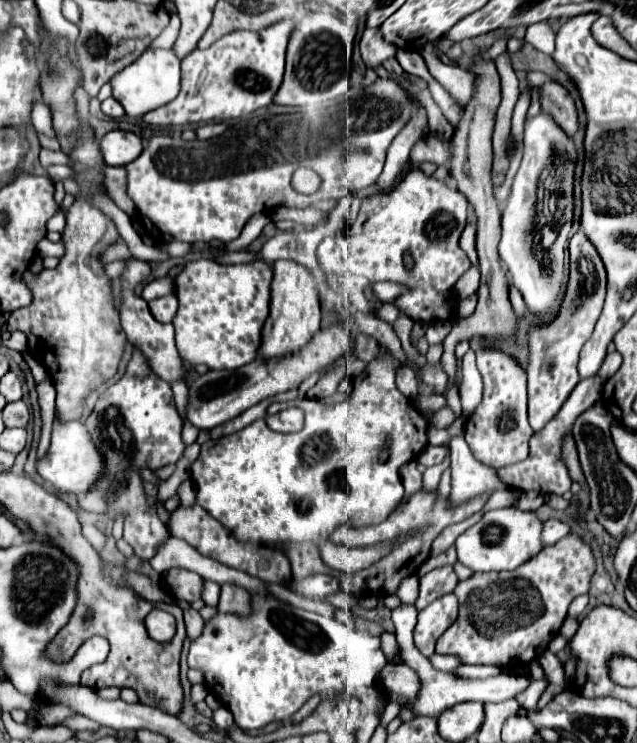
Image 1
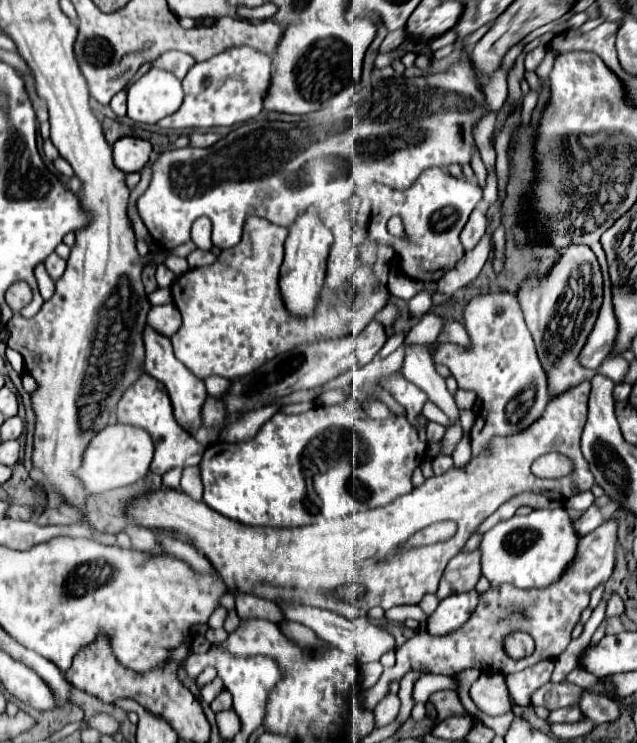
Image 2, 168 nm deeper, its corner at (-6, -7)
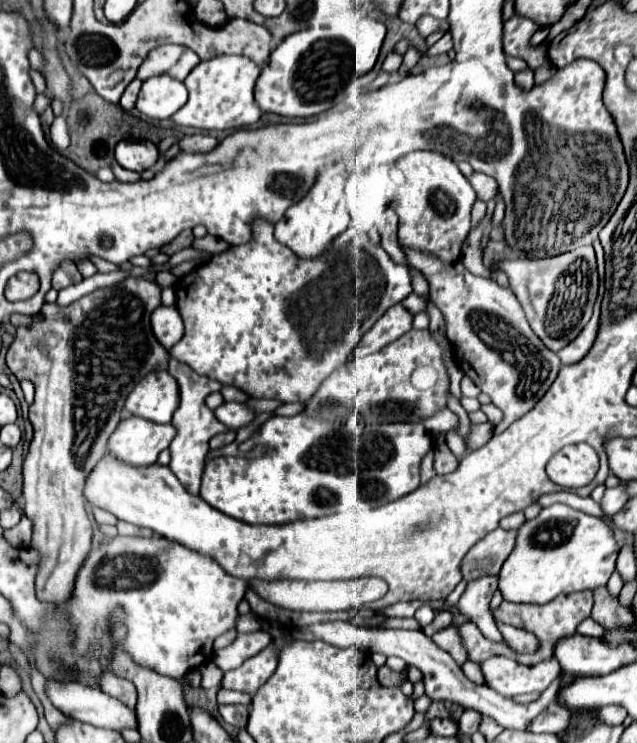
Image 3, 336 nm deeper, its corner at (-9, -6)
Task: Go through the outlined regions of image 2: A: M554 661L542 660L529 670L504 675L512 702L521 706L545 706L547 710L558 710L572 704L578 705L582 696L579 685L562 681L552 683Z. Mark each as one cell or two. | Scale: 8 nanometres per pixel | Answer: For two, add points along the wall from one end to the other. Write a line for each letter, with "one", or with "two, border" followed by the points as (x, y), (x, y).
A: two, border (549, 680), (529, 696), (530, 703)

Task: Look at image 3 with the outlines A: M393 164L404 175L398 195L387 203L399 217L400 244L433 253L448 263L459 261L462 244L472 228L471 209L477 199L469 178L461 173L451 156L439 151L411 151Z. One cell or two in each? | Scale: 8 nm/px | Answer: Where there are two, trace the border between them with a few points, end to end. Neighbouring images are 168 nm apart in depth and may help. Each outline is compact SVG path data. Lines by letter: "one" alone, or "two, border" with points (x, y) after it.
A: one

